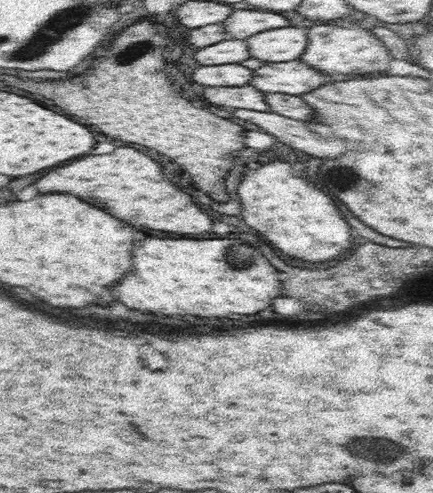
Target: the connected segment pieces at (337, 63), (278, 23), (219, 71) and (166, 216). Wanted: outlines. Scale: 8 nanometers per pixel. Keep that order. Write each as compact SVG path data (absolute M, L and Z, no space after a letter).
M326 23L308 28L306 48L299 59L314 70L328 76L385 74L392 60L389 50L383 45L381 39L372 33L372 30L364 29L359 24L346 28Z
M234 10L226 20L224 28L226 34L238 40L246 40L258 32L270 28L284 28L291 25L286 17L274 12L256 12L256 10Z
M218 64L218 66L200 66L192 78L202 86L242 86L248 85L253 72L240 64Z
M126 146L116 148L112 154L84 156L66 166L54 168L46 176L38 178L34 186L40 194L74 194L80 200L86 200L86 204L94 204L134 228L146 226L150 230L168 234L176 232L180 236L204 234L212 230L212 220L194 204L194 200L162 180L158 162Z

